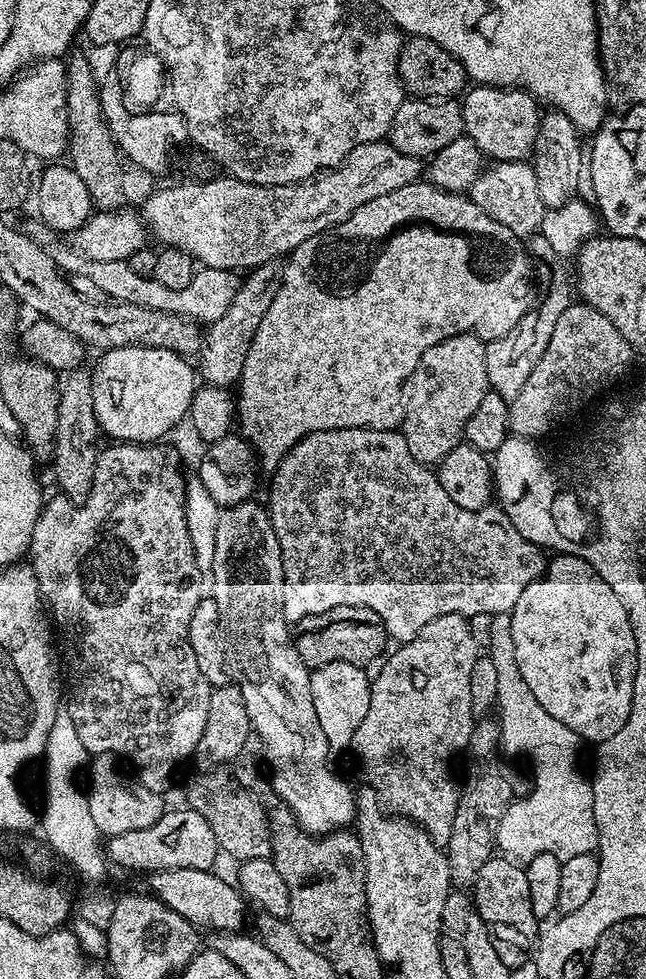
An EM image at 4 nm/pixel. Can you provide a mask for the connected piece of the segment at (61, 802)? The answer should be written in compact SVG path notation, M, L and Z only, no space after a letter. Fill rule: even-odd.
M66 710L56 714L56 721L48 735L47 756L48 801L44 804L44 812L48 815L48 844L72 863L73 870L82 879L96 884L104 876L106 848L100 831L94 826L94 818L90 818L87 795L76 785L76 771L83 764L85 767L90 754L82 746L82 738L78 738L78 730L74 730L74 722Z

